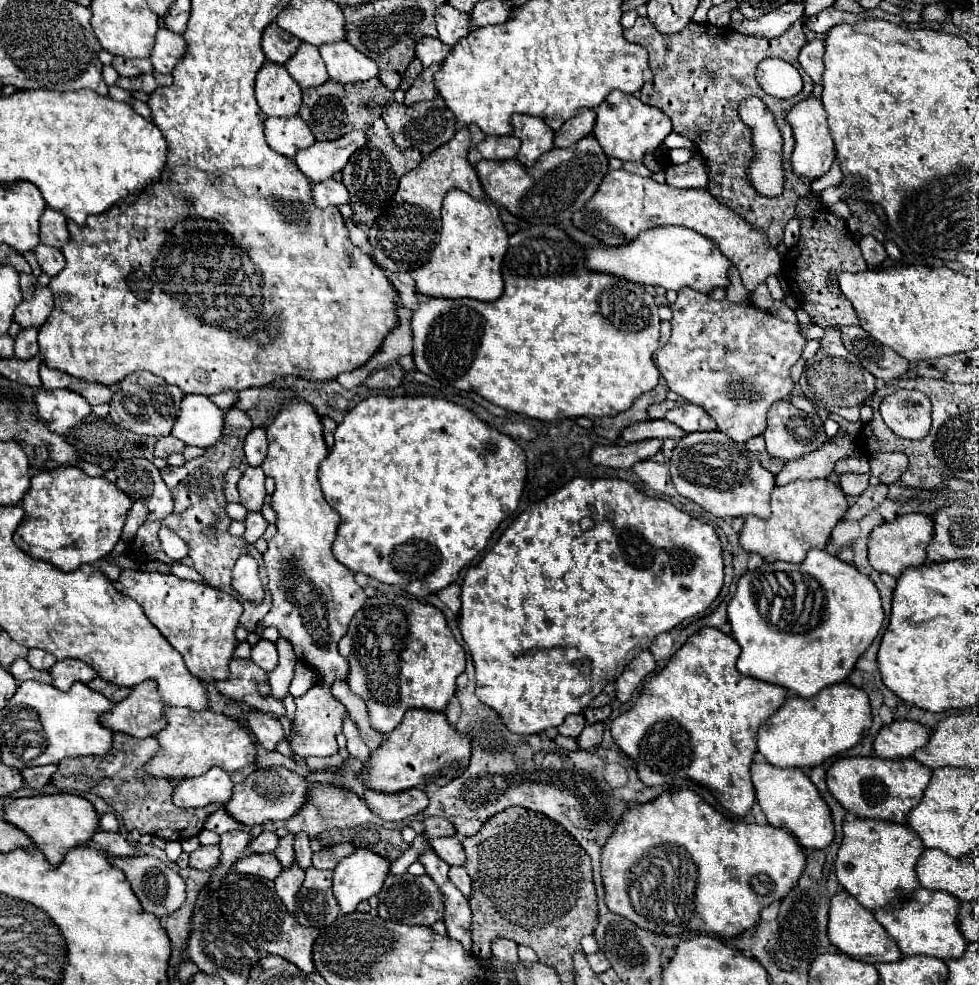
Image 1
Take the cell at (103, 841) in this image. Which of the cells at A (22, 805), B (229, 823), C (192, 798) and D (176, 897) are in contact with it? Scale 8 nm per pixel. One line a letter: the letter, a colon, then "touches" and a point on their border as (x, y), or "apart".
A: touches (92, 835)
B: apart
C: apart
D: touches (122, 856)

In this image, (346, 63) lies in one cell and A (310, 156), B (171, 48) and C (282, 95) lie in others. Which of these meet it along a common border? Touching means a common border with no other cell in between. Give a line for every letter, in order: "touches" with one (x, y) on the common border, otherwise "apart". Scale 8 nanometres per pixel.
A: apart
B: apart
C: apart

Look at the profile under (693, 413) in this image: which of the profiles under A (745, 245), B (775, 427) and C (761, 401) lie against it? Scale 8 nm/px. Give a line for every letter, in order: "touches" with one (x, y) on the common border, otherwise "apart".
A: apart
B: apart
C: touches (705, 411)

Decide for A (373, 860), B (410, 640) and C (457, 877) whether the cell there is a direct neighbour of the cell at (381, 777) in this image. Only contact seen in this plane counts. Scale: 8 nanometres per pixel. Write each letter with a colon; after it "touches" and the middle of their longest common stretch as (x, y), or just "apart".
A: apart
B: touches (410, 709)
C: apart

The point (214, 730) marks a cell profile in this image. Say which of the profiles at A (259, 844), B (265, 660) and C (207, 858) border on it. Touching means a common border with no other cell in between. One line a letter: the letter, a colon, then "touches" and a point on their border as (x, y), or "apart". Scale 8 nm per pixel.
A: apart
B: apart
C: apart

